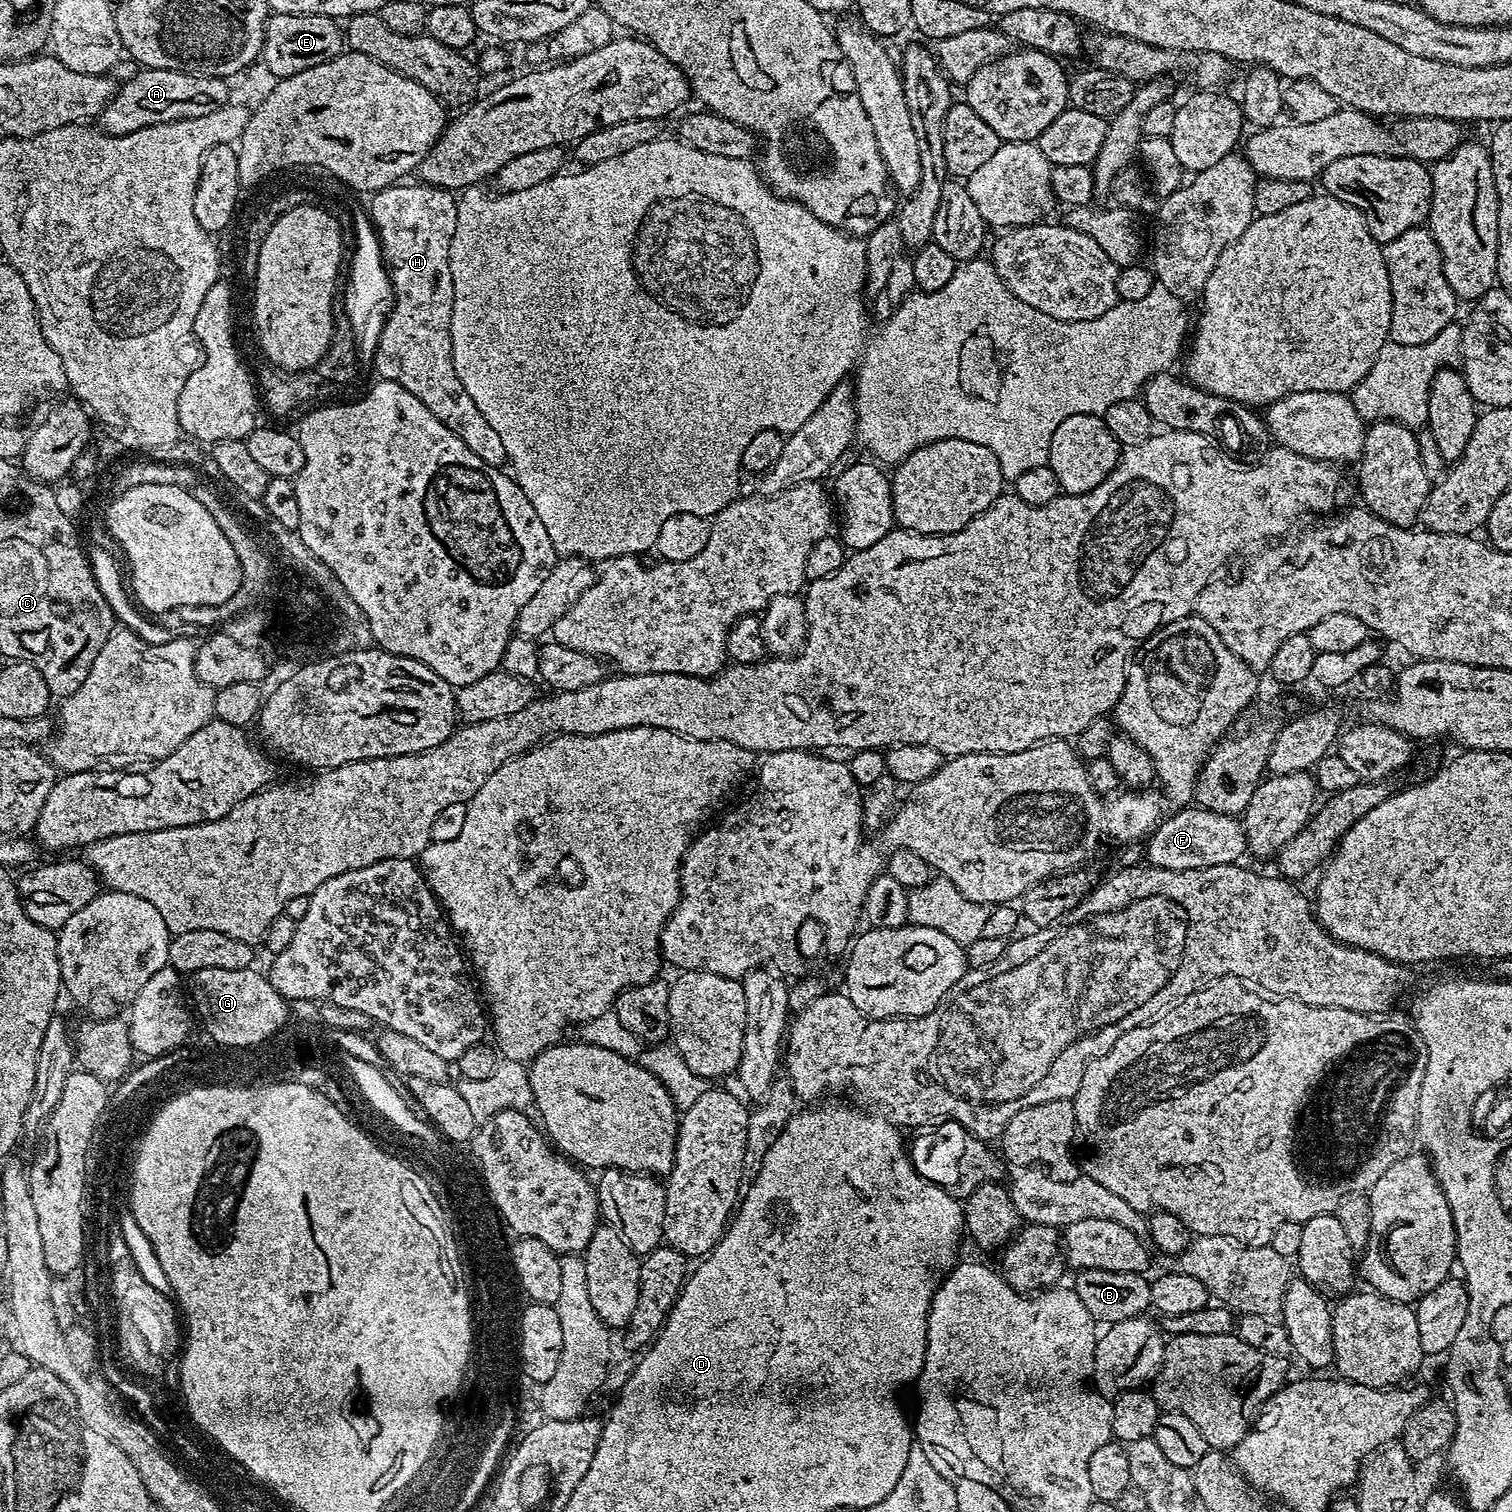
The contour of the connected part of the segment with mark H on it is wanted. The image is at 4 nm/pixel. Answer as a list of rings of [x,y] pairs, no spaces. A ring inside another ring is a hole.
[[[397,182],[391,188],[384,188],[371,197],[372,213],[370,219],[380,241],[380,254],[388,277],[392,279],[392,312],[384,323],[380,335],[380,349],[376,352],[374,369],[376,376],[389,380],[414,394],[446,430],[450,430],[470,451],[478,454],[482,462],[492,468],[500,468],[508,459],[506,449],[502,446],[502,438],[498,438],[498,430],[482,418],[478,406],[474,406],[474,398],[466,394],[462,382],[458,382],[458,374],[454,374],[454,358],[452,357],[452,339],[450,338],[450,314],[452,313],[452,271],[450,270],[450,246],[454,242],[454,226],[458,222],[458,200],[447,188],[435,188],[432,184],[415,182]]]

